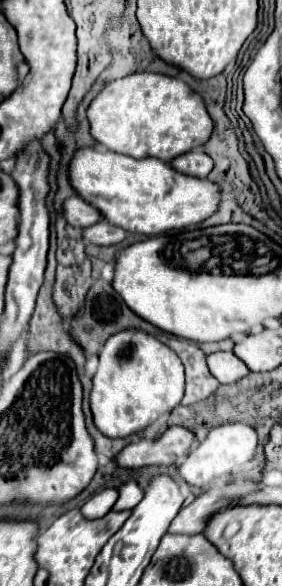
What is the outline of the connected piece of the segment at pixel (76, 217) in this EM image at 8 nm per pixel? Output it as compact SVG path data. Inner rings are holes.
M72 196L68 200L64 200L62 204L62 212L64 212L64 218L70 226L74 228L86 228L86 226L92 226L96 220L100 220L100 214L96 208L88 206L82 198L78 196Z

